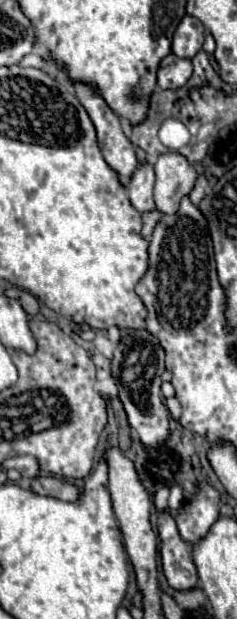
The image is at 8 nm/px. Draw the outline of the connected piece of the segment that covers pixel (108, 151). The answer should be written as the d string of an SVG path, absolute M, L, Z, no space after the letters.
M75 84L75 92L95 124L97 142L105 162L117 172L119 182L127 186L139 164L133 144L123 136L119 118L109 110L109 106L105 106L105 102L101 102L101 98L97 98L97 94L93 94L93 90L89 90L89 86Z

